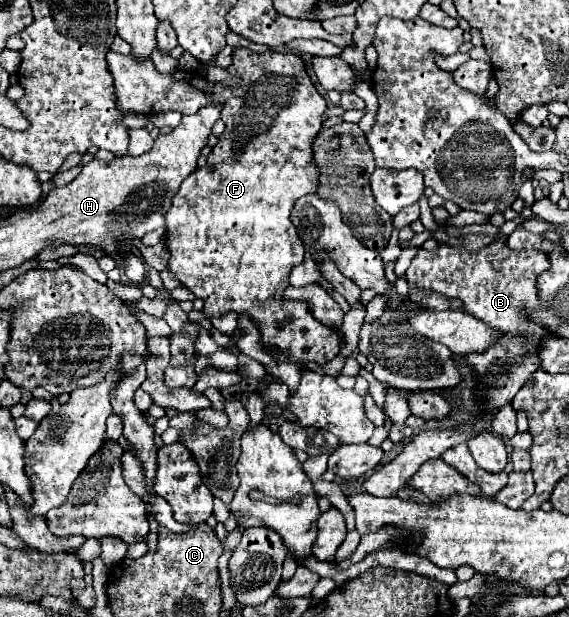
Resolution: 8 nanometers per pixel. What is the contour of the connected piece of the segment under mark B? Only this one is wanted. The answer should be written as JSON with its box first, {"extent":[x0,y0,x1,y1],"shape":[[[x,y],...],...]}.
{"extent":[407,238,551,408],"shape":[[[499,238],[479,254],[469,254],[445,244],[439,244],[437,252],[421,248],[407,270],[409,286],[435,290],[449,298],[459,298],[463,302],[463,312],[487,322],[493,328],[505,330],[505,336],[493,344],[491,350],[485,354],[467,356],[467,362],[473,366],[473,370],[477,370],[475,374],[481,384],[481,388],[475,392],[485,398],[489,408],[501,408],[509,404],[519,388],[531,378],[531,374],[539,370],[539,340],[551,334],[539,324],[527,322],[521,310],[533,310],[539,306],[535,282],[547,268],[547,254],[539,250],[511,250],[505,244],[505,238]]]}

